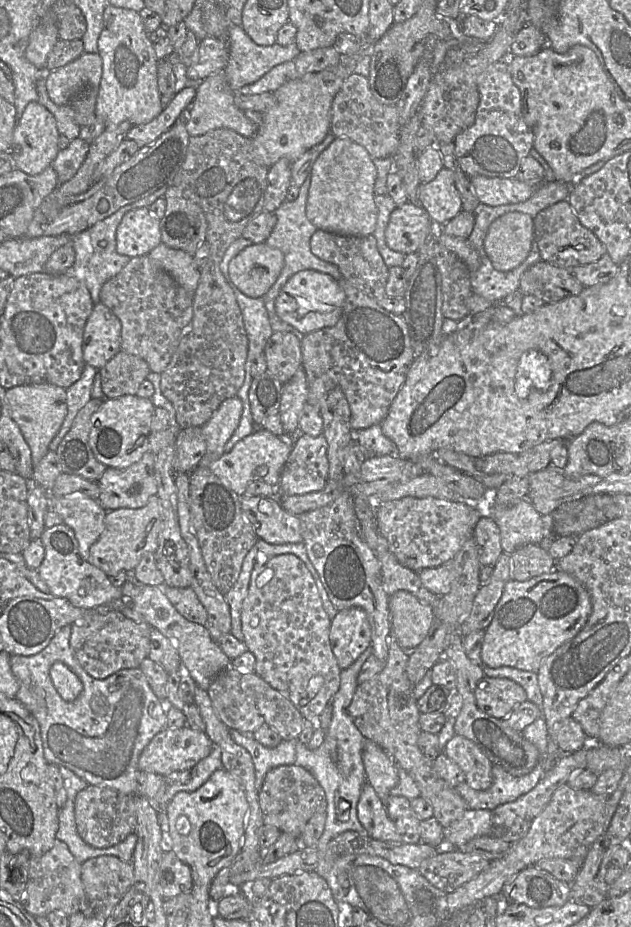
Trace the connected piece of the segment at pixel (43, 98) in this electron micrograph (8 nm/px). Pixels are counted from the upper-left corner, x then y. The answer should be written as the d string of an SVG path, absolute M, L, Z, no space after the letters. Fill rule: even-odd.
M46 72L45 77L37 82L36 90L38 102L54 116L59 134L66 136L69 140L80 137L81 127L74 120L71 105L59 106L50 99L46 88Z

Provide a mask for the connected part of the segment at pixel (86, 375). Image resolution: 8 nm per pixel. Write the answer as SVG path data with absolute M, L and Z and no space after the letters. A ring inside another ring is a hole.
M85 364L80 378L66 388L67 414L55 437L49 444L50 451L56 451L63 437L71 428L78 411L92 398L91 390L96 374L95 367Z

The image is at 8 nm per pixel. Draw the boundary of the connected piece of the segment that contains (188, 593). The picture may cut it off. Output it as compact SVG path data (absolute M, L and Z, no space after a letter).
M162 587L176 610L187 620L206 626L207 612L191 587Z

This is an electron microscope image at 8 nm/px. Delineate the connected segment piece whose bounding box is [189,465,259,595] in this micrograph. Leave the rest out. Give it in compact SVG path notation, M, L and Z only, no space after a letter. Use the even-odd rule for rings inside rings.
M198 465L189 473L190 517L207 570L217 589L226 594L237 581L243 560L259 539L245 519L241 496L225 485L208 467Z

